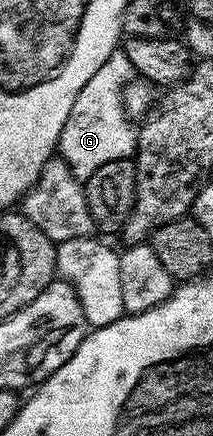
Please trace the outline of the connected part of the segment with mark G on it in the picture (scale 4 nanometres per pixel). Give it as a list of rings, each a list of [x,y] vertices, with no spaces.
[[[118,49],[101,65],[93,78],[85,83],[70,108],[69,118],[59,136],[57,151],[81,183],[87,181],[102,164],[112,162],[113,159],[131,157],[135,152],[137,133],[127,121],[125,106],[125,88],[132,77],[130,62],[125,53]]]

